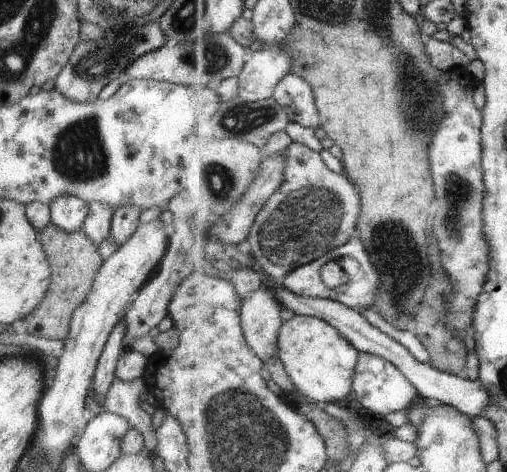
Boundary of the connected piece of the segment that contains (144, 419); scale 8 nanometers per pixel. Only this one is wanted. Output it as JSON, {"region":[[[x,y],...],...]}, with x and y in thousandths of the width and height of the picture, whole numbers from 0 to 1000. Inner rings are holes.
{"region":[[[225,797],[207,843],[203,843],[203,871],[239,881],[260,907],[266,907],[284,934],[284,956],[302,966],[306,956],[306,915],[298,888],[274,856],[274,837],[292,833],[286,801],[274,797],[262,805],[235,805]]]}

